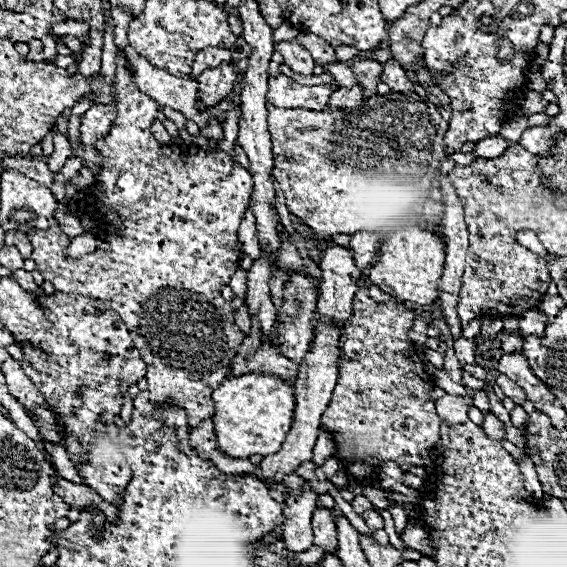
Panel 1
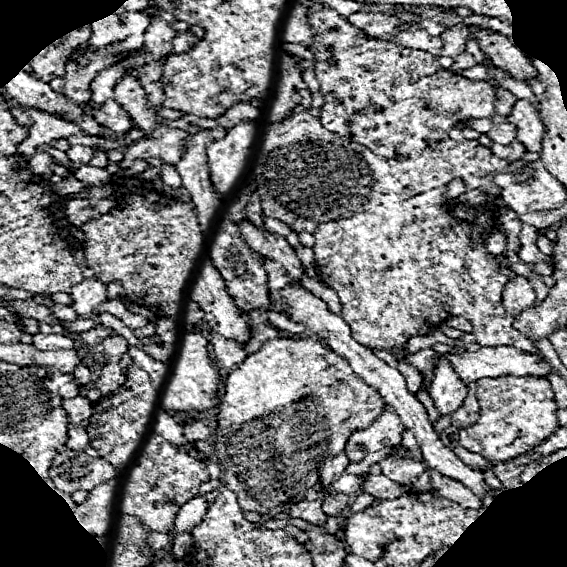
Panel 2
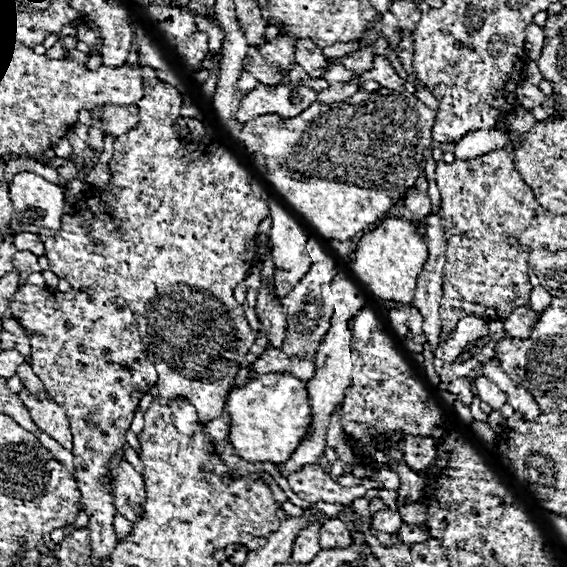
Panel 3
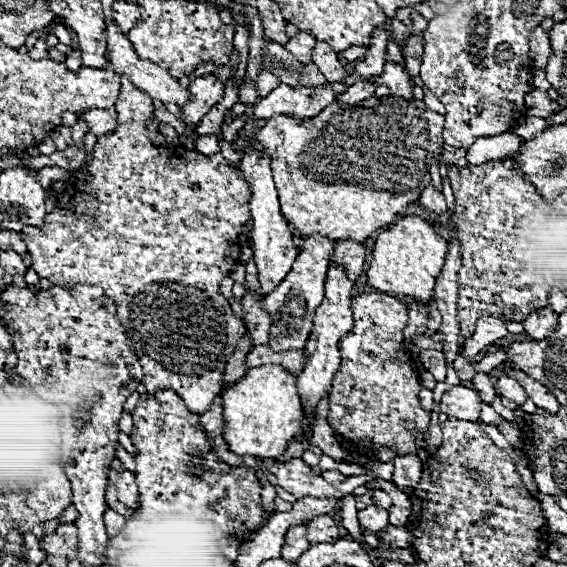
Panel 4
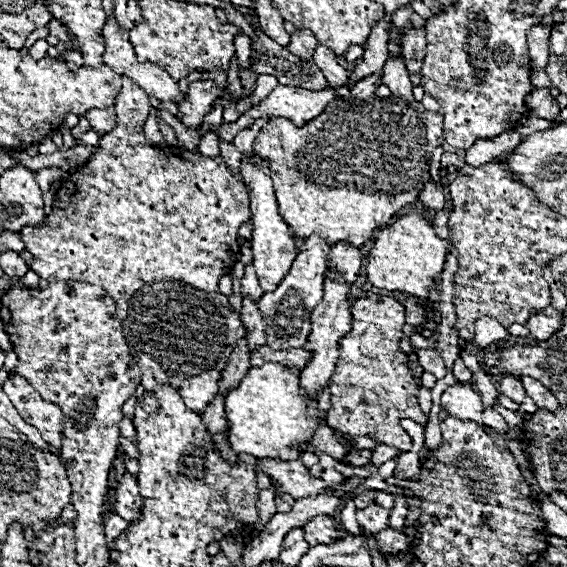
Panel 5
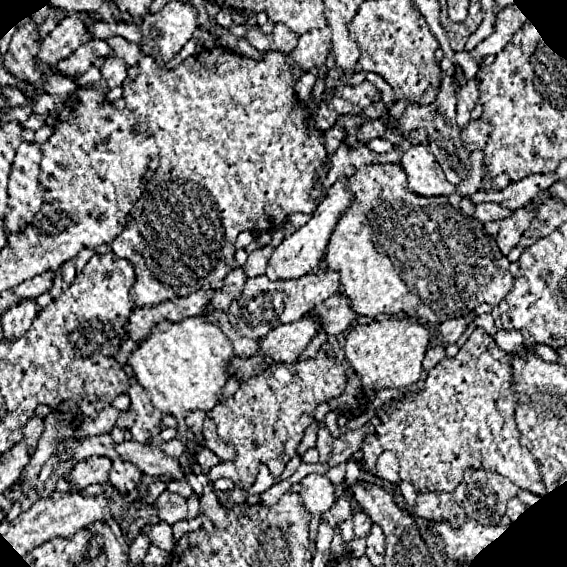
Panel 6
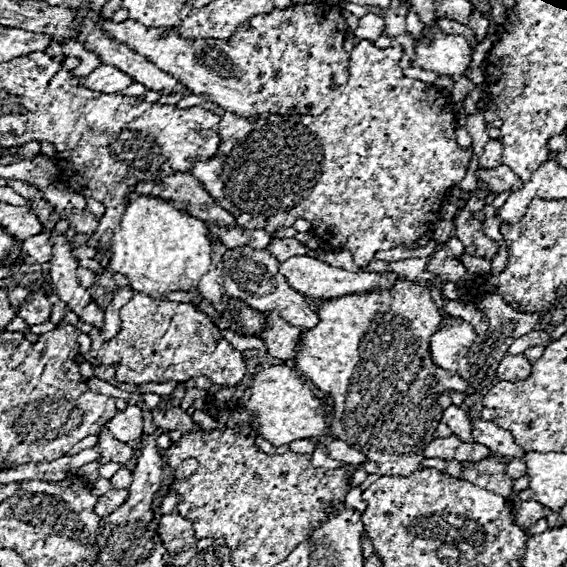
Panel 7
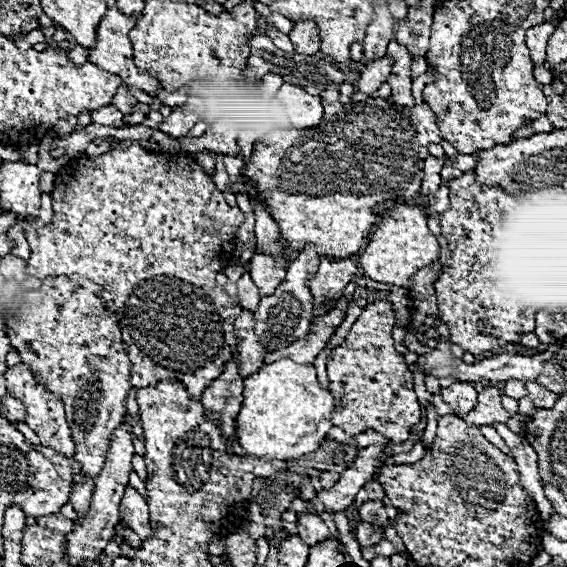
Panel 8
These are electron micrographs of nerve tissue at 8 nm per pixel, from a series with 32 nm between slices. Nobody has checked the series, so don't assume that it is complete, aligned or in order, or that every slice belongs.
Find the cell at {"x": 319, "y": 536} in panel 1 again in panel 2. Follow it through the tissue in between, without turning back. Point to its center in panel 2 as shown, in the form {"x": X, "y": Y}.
{"x": 111, "y": 115}

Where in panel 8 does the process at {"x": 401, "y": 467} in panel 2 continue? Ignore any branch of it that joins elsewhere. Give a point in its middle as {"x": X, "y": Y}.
{"x": 306, "y": 35}

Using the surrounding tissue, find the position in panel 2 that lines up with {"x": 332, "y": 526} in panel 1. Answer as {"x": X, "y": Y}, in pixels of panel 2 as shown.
{"x": 108, "y": 124}

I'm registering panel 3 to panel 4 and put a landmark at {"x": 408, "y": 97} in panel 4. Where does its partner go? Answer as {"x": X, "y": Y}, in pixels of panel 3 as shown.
{"x": 398, "y": 92}

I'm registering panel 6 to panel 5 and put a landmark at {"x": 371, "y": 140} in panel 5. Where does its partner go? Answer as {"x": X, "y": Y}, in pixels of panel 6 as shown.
{"x": 448, "y": 251}

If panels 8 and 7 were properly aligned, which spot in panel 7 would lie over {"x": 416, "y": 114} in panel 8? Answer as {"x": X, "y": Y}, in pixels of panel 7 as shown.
{"x": 413, "y": 456}

